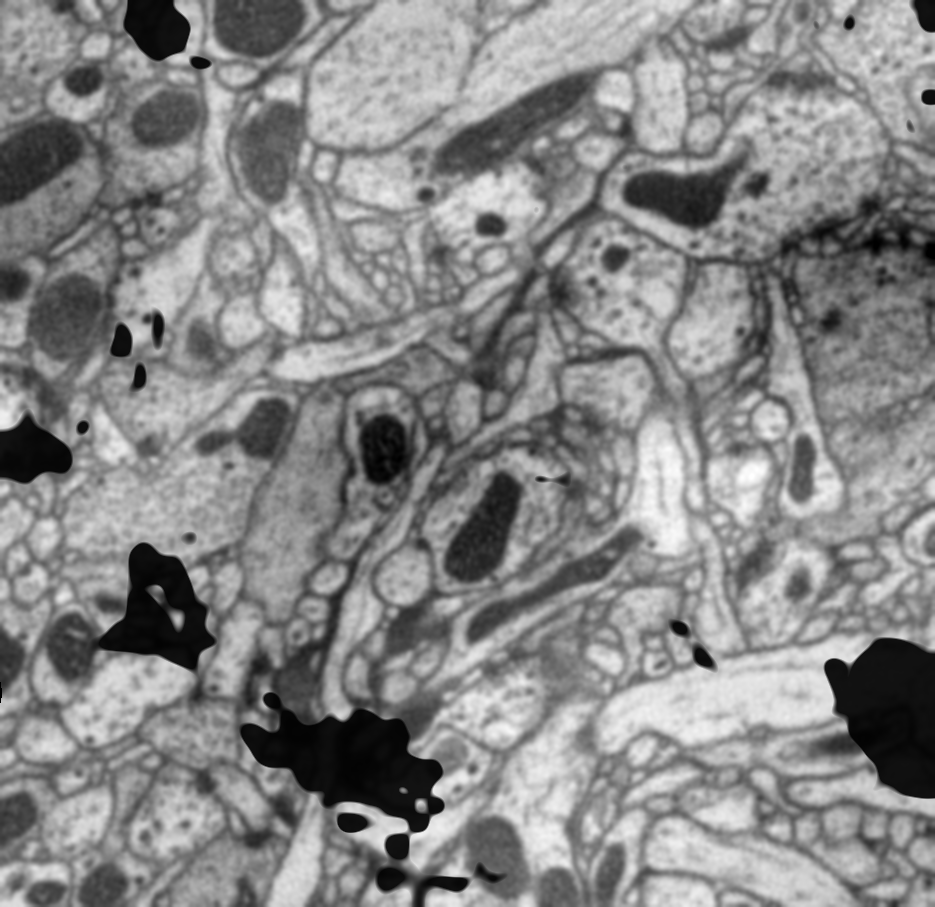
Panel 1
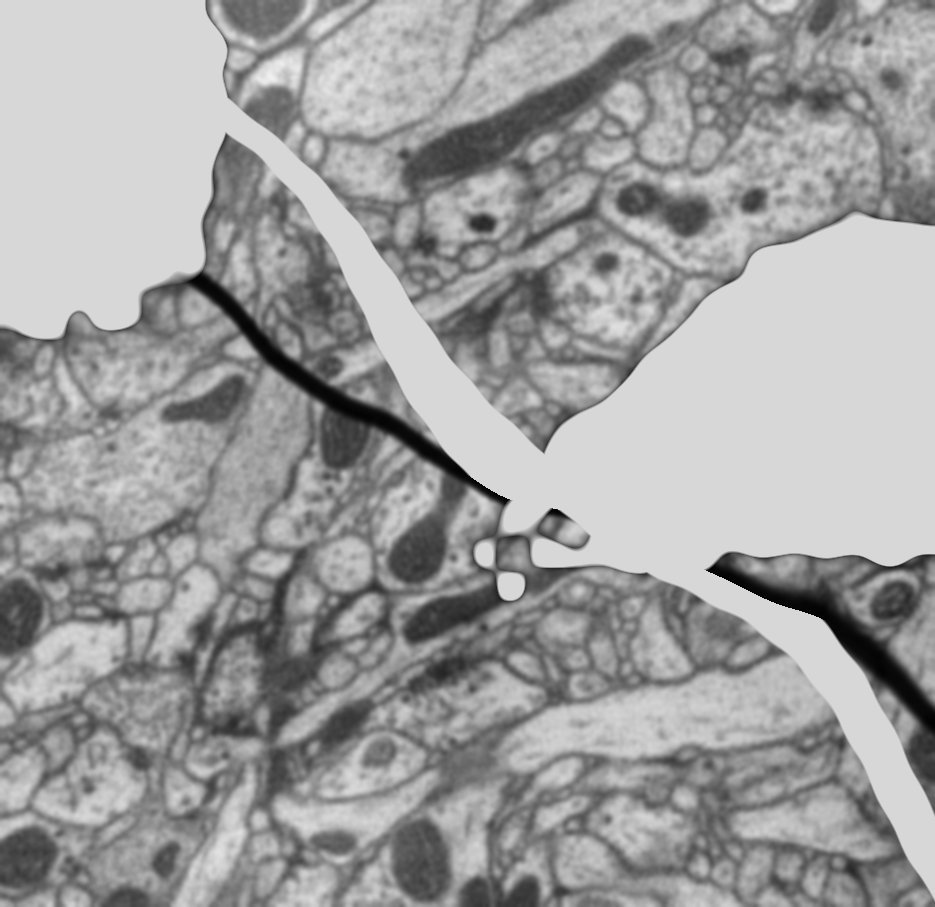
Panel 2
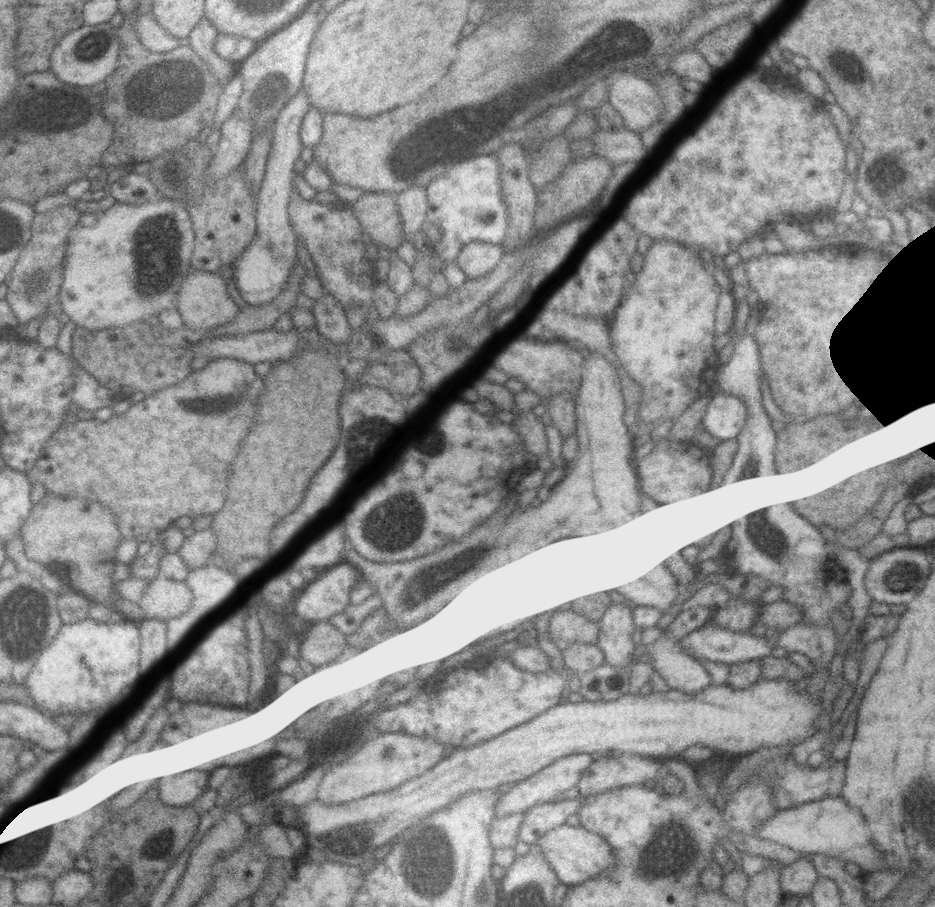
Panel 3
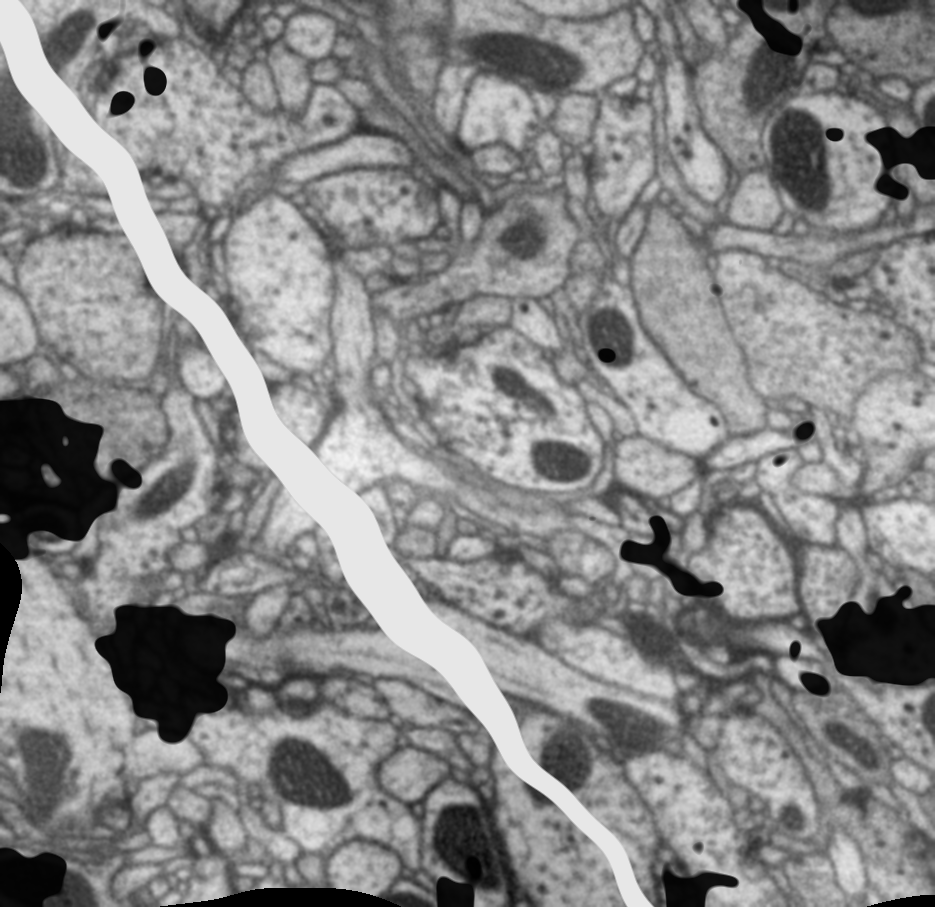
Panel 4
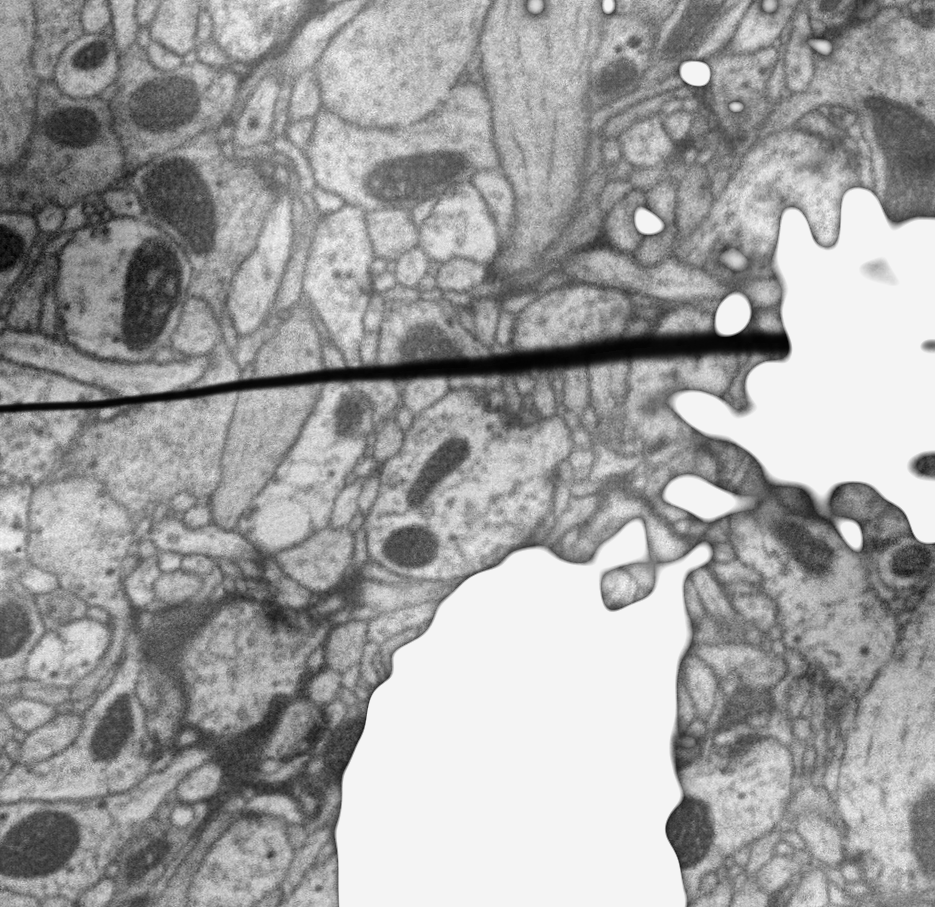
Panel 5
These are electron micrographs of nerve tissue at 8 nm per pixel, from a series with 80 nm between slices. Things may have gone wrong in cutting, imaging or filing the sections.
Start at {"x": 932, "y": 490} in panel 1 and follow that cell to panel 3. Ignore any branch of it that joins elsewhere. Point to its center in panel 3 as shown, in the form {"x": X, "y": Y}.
{"x": 926, "y": 528}

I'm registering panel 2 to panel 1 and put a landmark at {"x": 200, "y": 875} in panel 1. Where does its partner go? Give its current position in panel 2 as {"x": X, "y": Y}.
{"x": 119, "y": 853}

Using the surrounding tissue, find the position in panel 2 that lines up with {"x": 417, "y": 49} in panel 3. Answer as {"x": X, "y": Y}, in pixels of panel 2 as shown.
{"x": 421, "y": 74}

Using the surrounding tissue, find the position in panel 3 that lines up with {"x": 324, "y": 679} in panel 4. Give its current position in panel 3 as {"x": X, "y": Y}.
{"x": 639, "y": 752}

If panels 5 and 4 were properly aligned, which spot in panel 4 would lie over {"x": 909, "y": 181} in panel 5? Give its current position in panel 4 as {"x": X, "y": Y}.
{"x": 18, "y": 124}

